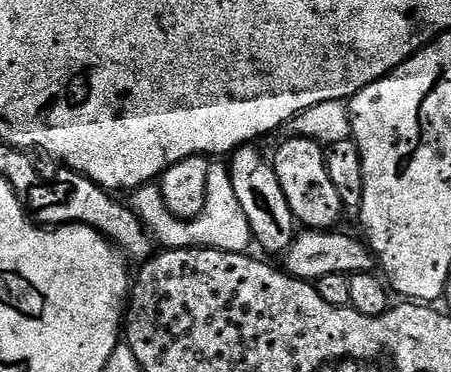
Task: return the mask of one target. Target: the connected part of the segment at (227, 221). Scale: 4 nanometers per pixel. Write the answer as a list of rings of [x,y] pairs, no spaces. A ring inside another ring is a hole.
[[[214,164],[209,170],[209,190],[207,203],[203,211],[193,221],[166,220],[161,233],[165,236],[165,249],[222,249],[228,253],[243,253],[254,244],[251,223],[247,223],[247,215],[243,215],[243,207],[239,207],[239,195],[235,195],[233,180],[229,174],[228,164]]]

